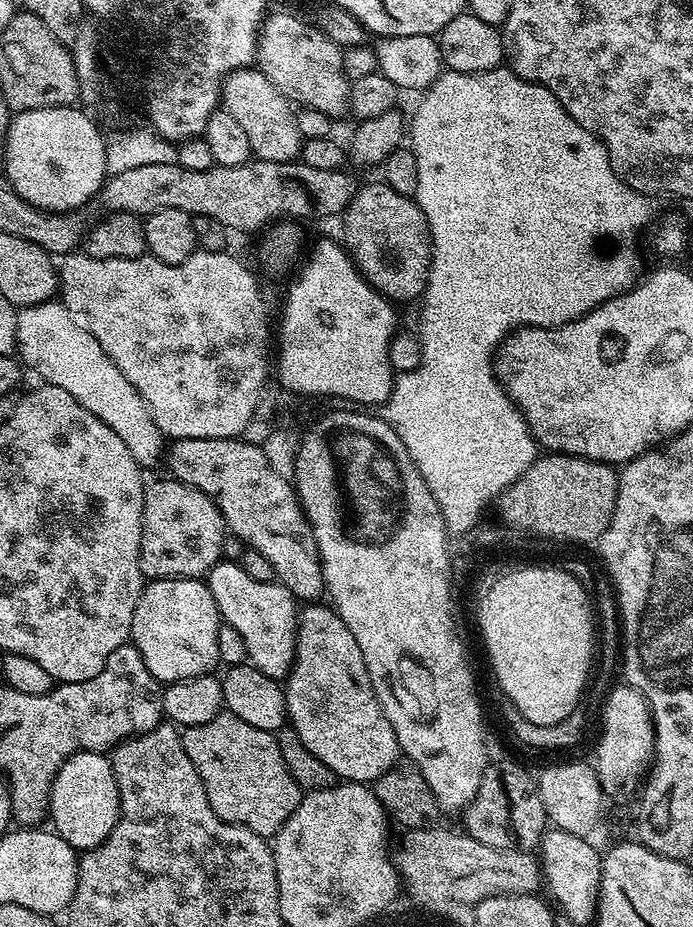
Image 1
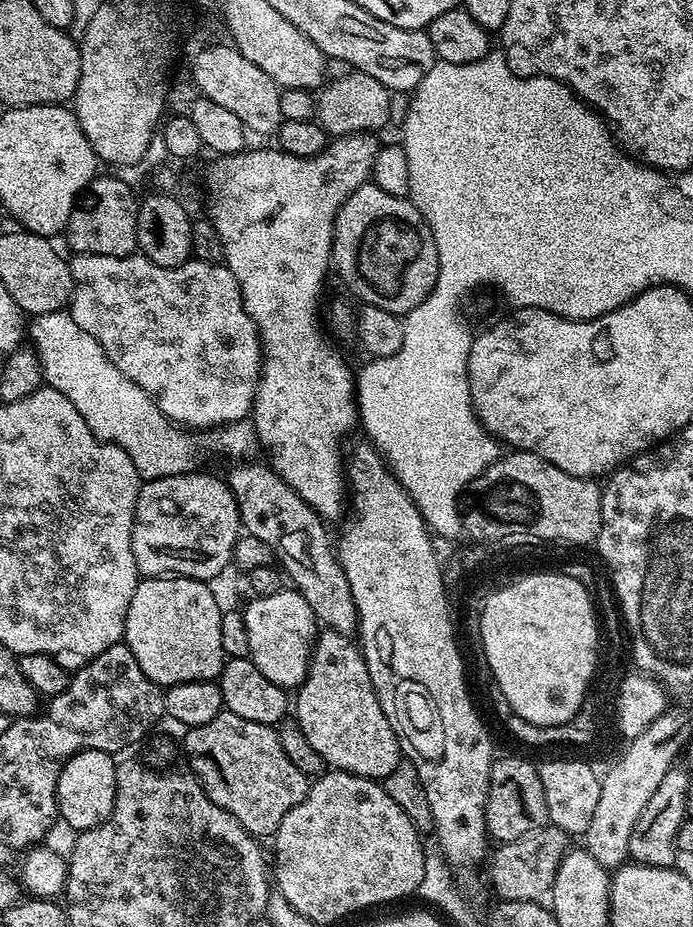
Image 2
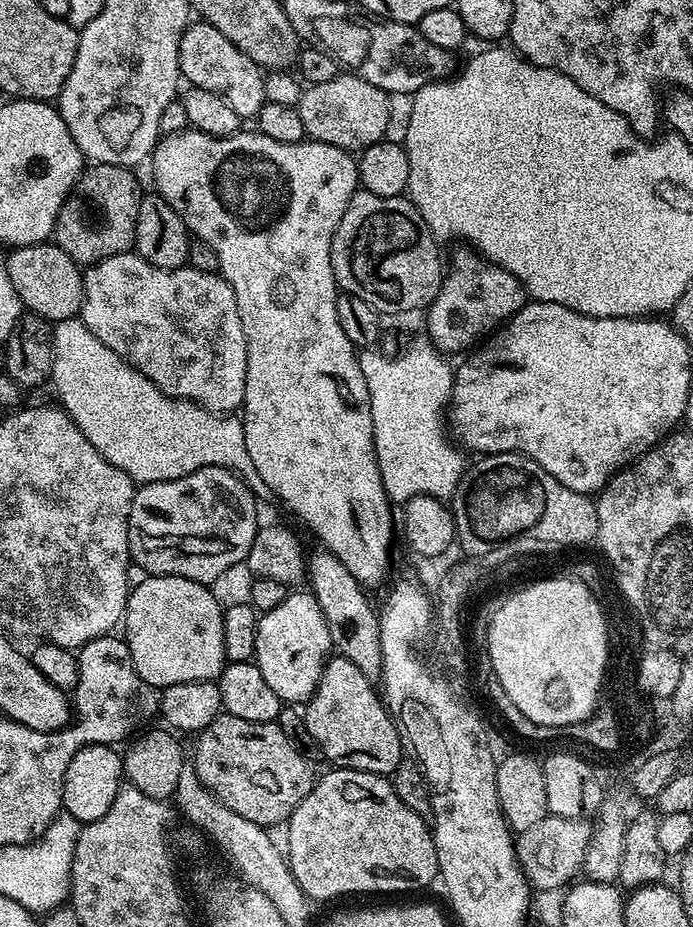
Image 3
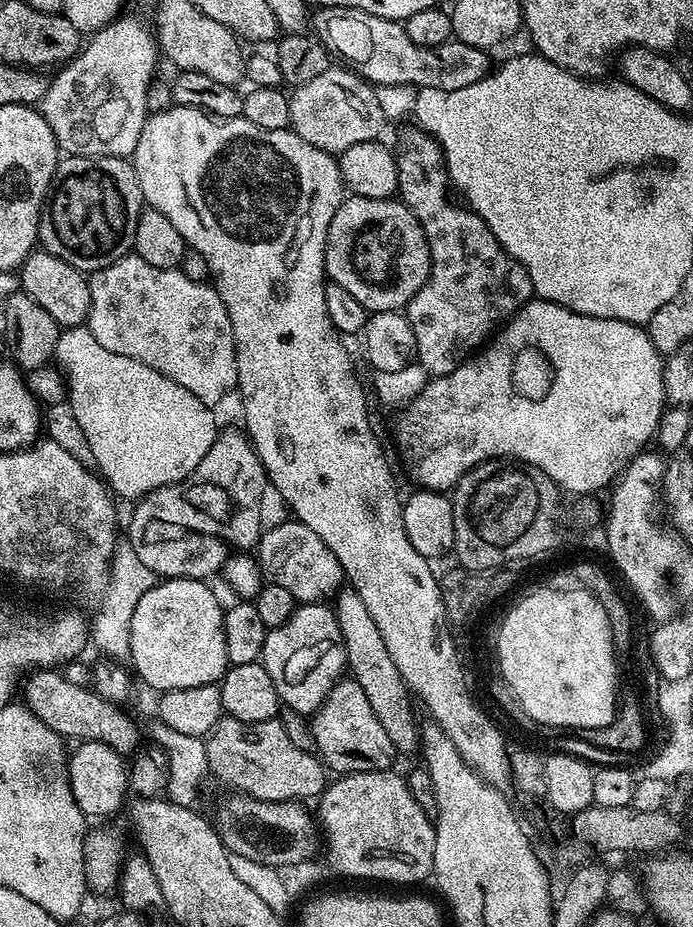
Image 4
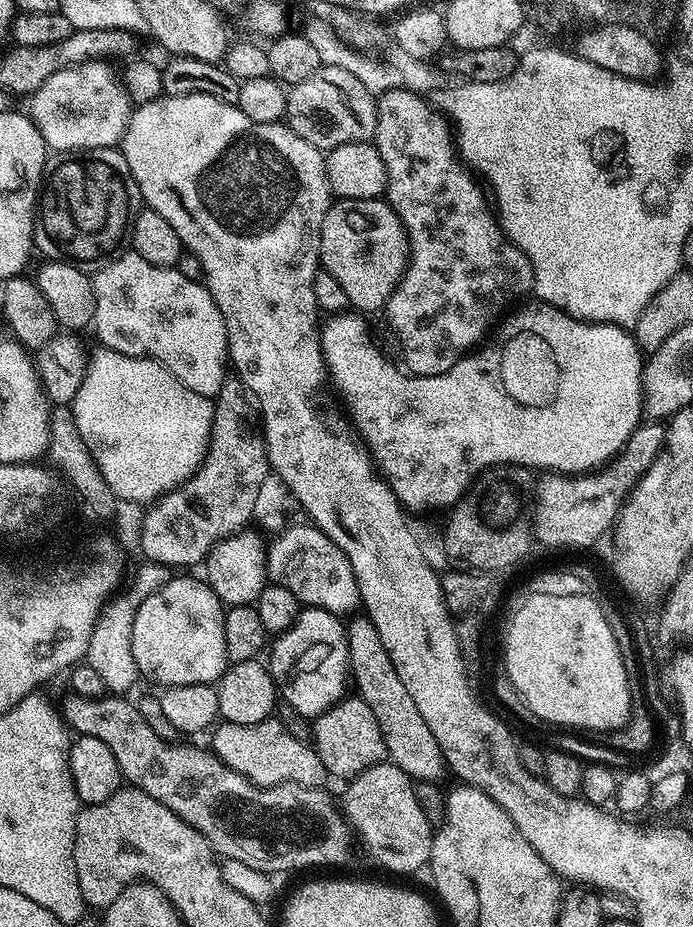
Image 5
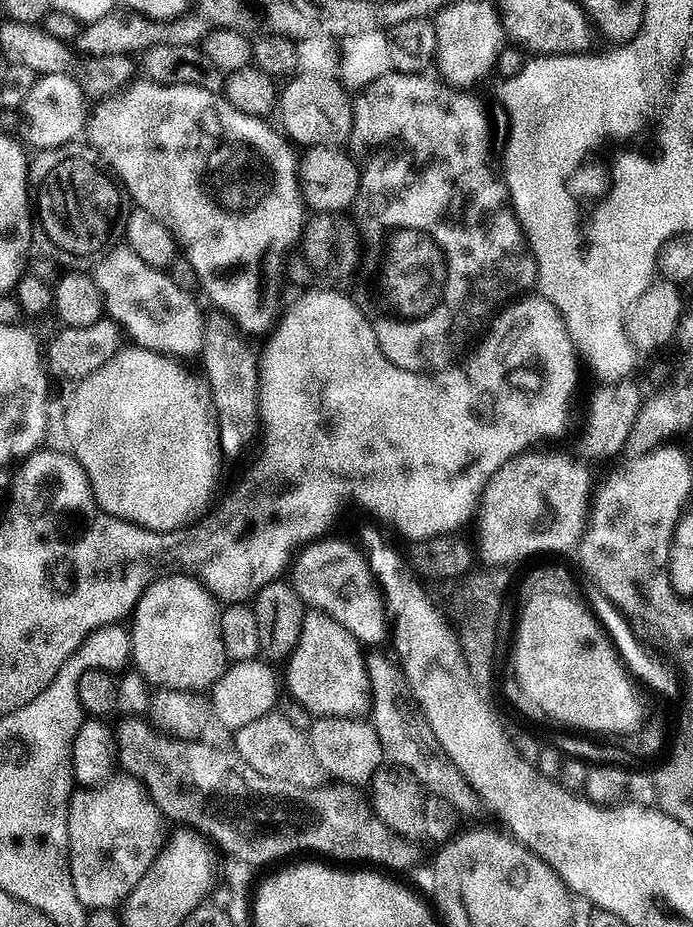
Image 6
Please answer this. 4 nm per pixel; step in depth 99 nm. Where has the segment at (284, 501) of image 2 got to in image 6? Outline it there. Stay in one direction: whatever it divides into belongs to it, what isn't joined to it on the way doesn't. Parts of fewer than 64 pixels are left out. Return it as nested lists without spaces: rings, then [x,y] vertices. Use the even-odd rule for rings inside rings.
[[[384,650],[369,651],[365,655],[364,665],[368,675],[368,685],[372,691],[370,722],[378,734],[378,742],[382,742],[385,757],[395,767],[406,769],[418,781],[420,787],[427,790],[431,795],[446,798],[446,802],[450,802],[450,806],[454,806],[457,812],[467,814],[467,812],[474,811],[475,808],[478,808],[475,790],[469,786],[466,778],[462,778],[462,770],[458,770],[458,766],[454,766],[454,762],[450,762],[450,754],[446,754],[446,750],[442,750],[438,738],[434,738],[434,730],[430,730],[426,718],[416,705],[410,686],[406,682],[406,674],[400,668],[399,663],[389,653],[388,657],[386,653],[380,651]]]

